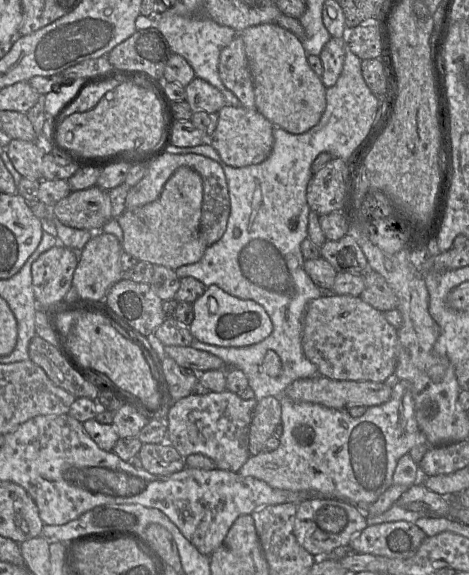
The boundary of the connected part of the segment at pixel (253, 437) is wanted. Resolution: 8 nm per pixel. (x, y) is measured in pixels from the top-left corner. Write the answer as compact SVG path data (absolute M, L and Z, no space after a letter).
M267 396L258 401L252 415L248 434L248 450L251 456L263 451L265 442L281 423L279 398Z

